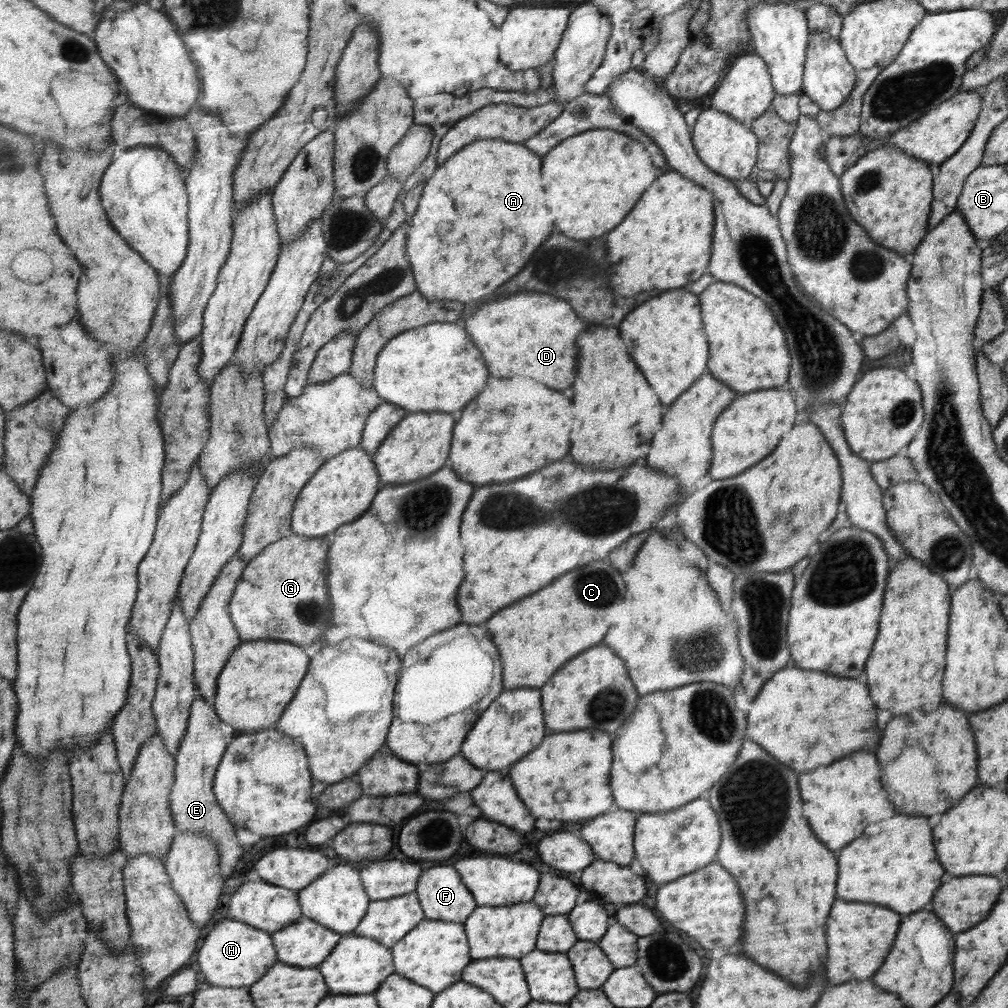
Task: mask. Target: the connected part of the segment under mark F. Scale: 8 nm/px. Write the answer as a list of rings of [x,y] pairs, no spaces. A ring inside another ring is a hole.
[[[435,866],[422,872],[416,891],[427,919],[464,923],[478,907],[472,889],[453,866]]]

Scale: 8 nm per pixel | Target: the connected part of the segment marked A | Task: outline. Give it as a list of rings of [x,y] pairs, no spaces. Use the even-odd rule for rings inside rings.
[[[479,139],[463,147],[451,159],[441,163],[435,174],[425,183],[424,194],[417,212],[409,220],[408,257],[416,273],[417,288],[429,300],[452,300],[466,304],[482,300],[504,286],[505,282],[519,274],[529,262],[533,252],[549,238],[555,220],[549,205],[541,204],[541,158],[524,143],[512,143],[503,139]],[[505,228],[513,228],[525,240],[525,248],[505,260],[499,260],[495,252],[503,244]]]

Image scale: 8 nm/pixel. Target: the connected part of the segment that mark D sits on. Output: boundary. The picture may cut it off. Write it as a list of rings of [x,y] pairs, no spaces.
[[[521,291],[481,303],[463,326],[469,328],[469,336],[473,336],[473,342],[481,348],[493,376],[513,378],[523,374],[555,390],[565,390],[575,382],[577,338],[585,330],[585,322],[568,300]]]

